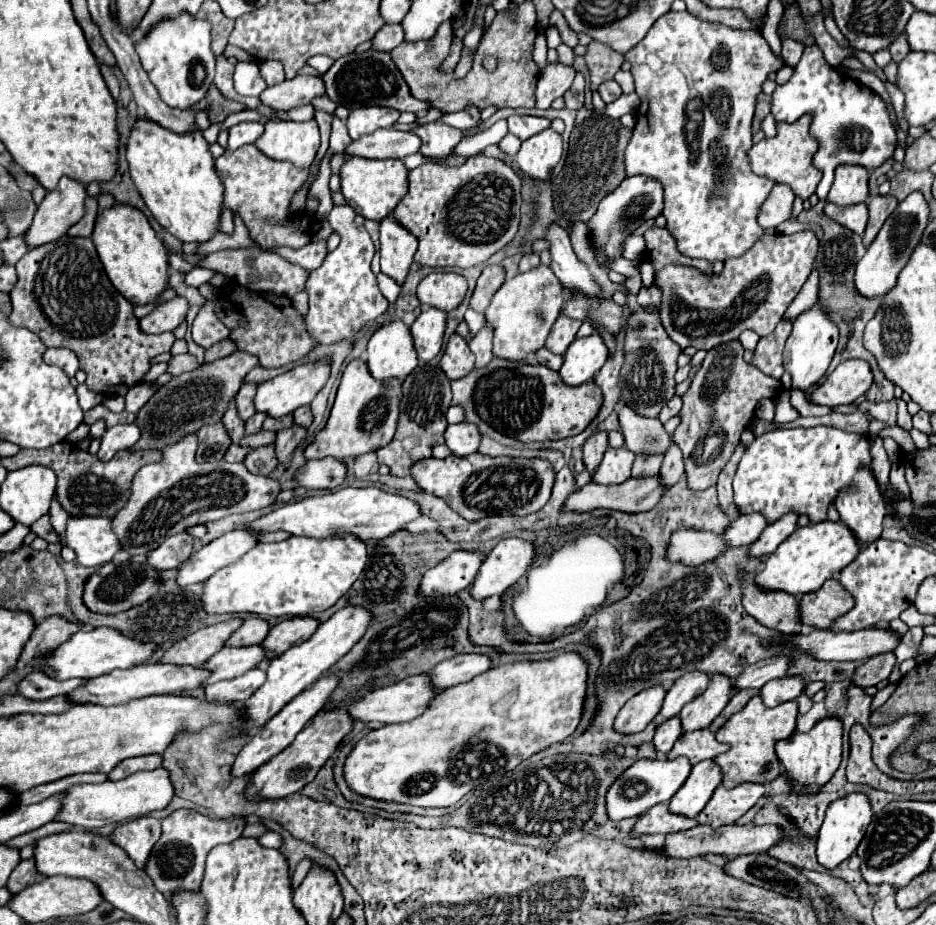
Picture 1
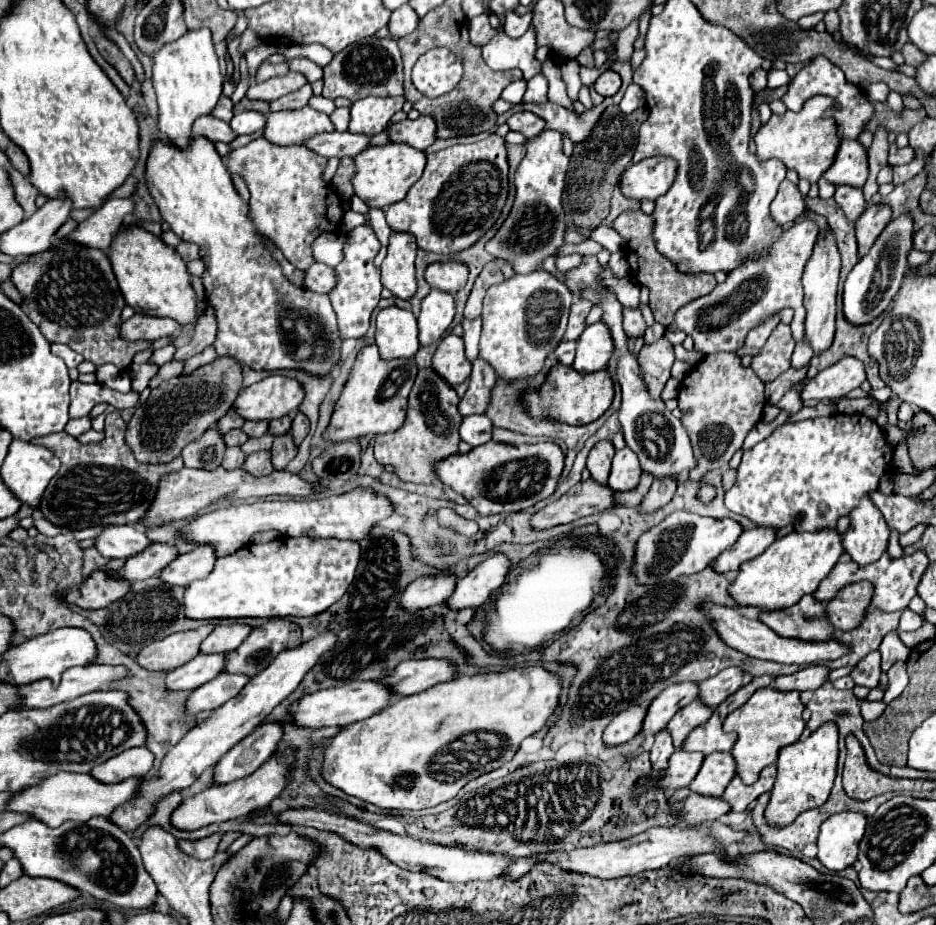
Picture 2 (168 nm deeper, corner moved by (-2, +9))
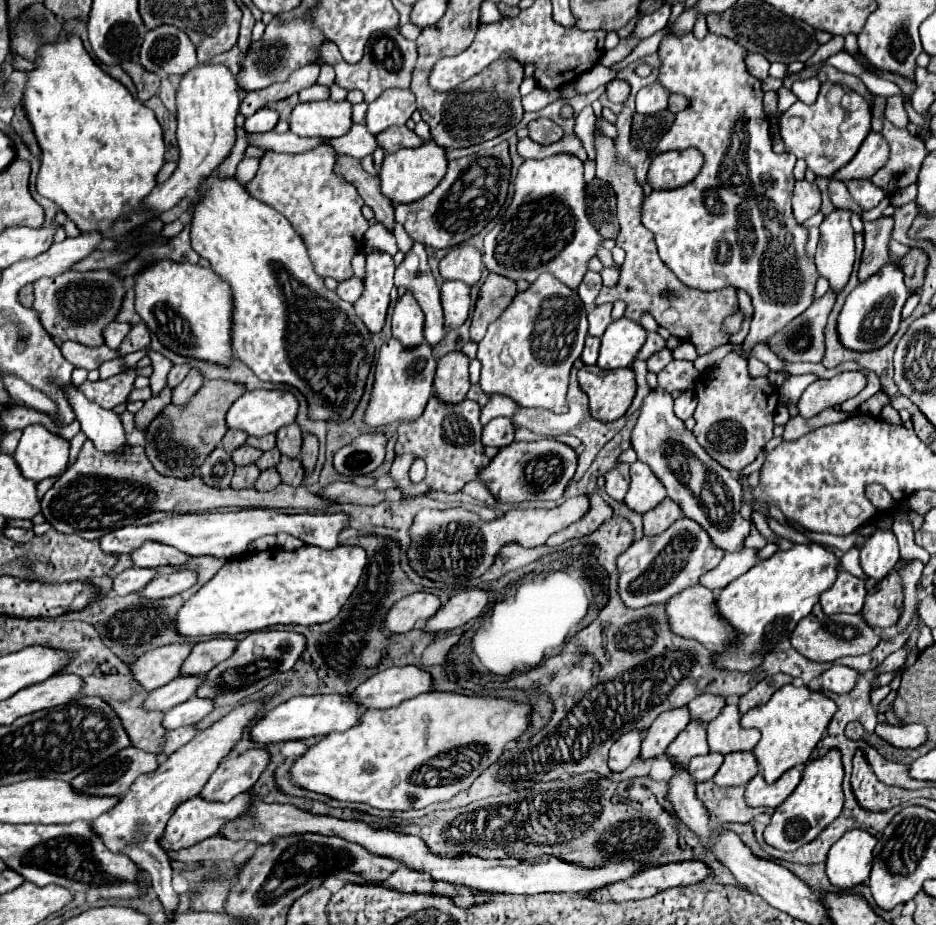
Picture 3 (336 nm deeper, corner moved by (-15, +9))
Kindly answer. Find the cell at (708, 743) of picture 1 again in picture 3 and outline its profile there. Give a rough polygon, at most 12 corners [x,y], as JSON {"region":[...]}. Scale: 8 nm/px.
{"region":[[736,703],[706,727],[714,753],[752,751],[756,729],[740,727]]}

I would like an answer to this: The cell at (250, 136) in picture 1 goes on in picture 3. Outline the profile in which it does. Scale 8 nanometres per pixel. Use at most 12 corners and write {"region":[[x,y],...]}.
{"region":[[260,109],[244,121],[246,133],[266,133],[278,123],[272,109]]}

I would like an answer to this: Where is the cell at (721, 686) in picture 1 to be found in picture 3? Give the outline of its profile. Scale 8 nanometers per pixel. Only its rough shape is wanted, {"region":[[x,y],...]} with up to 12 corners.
{"region":[[690,721],[666,749],[670,761],[684,767],[708,753],[706,725]]}

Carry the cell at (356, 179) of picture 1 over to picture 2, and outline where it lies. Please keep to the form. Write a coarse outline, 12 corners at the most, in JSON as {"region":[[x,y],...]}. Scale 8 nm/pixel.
{"region":[[403,143],[355,157],[351,181],[369,207],[389,207],[423,175],[425,153]]}

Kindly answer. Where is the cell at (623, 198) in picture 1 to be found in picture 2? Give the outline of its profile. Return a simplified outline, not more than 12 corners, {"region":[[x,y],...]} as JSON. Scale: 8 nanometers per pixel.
{"region":[[649,157],[627,167],[621,191],[651,199],[673,185],[677,163]]}

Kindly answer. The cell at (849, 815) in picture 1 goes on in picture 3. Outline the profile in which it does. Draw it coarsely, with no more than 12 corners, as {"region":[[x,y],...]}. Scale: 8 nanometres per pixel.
{"region":[[846,831],[828,851],[826,875],[840,889],[864,883],[876,837]]}

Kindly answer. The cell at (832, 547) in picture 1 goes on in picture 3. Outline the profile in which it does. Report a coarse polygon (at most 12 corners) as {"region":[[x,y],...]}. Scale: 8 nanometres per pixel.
{"region":[[796,543],[718,595],[738,641],[716,665],[750,671],[778,651],[838,577]]}

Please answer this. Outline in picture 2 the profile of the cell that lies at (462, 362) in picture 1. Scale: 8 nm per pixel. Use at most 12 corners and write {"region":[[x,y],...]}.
{"region":[[441,339],[435,373],[457,387],[471,375],[463,339]]}

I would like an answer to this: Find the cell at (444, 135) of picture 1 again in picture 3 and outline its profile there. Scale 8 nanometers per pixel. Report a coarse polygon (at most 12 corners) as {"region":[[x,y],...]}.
{"region":[[406,125],[376,135],[386,153],[420,147],[424,141]]}

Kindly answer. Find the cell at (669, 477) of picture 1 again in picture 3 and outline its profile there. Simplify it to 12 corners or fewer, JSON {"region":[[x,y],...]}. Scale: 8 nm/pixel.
{"region":[[670,497],[644,515],[644,535],[666,531],[682,509]]}

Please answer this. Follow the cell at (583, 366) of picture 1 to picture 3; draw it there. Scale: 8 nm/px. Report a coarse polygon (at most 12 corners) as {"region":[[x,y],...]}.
{"region":[[620,317],[602,335],[598,367],[630,367],[646,331]]}

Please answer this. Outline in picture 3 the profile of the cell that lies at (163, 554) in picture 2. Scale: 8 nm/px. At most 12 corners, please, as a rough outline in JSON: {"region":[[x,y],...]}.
{"region":[[130,567],[114,579],[118,595],[136,593],[158,569]]}

